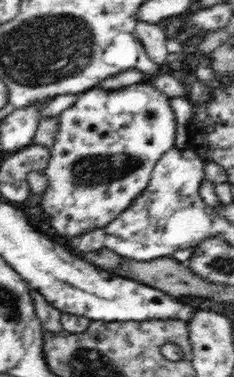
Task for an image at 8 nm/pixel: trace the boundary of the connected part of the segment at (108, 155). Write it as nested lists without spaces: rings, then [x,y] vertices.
[[[137,83],[132,84],[120,89],[110,90],[103,89],[103,87],[93,87],[81,94],[76,95],[74,105],[70,106],[60,112],[57,116],[58,125],[55,131],[55,142],[50,148],[50,159],[47,168],[44,170],[44,175],[49,178],[49,186],[44,191],[41,198],[41,208],[43,212],[47,214],[50,228],[53,231],[52,235],[56,238],[66,242],[69,238],[79,236],[87,232],[87,230],[93,230],[95,228],[105,228],[111,221],[114,221],[119,214],[121,214],[135,198],[139,196],[140,192],[147,189],[149,180],[151,180],[151,171],[155,166],[155,163],[165,154],[171,147],[175,147],[176,139],[176,121],[173,109],[169,104],[169,97],[164,95],[159,90],[155,89],[151,84]]]

